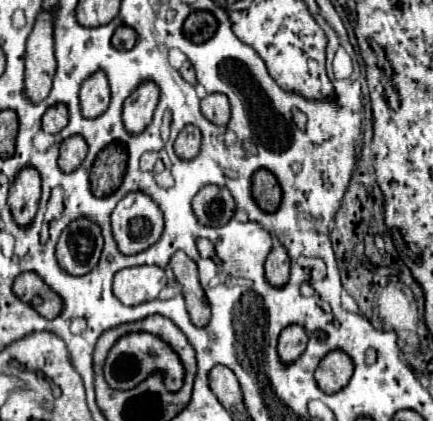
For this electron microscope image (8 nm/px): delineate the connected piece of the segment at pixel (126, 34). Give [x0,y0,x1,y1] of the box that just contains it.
[112,25,136,51]

